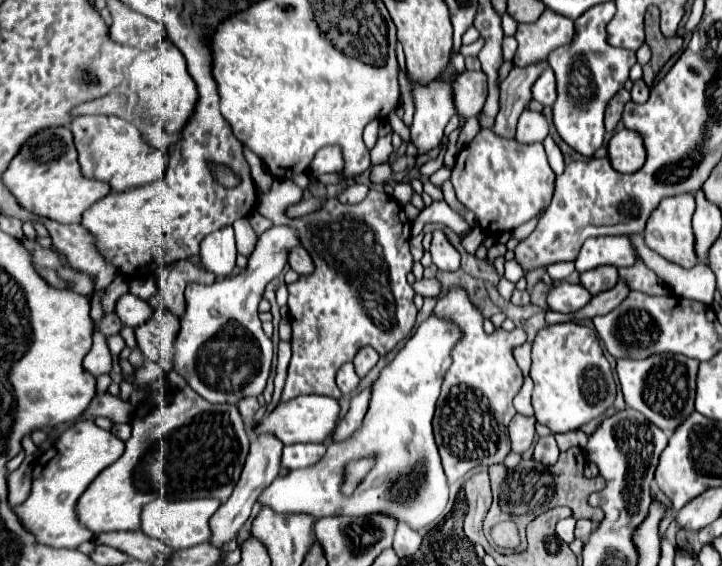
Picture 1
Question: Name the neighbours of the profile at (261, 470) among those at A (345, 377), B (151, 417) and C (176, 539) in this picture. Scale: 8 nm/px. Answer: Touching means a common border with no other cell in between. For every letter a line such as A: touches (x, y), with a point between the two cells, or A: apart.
A: apart
B: touches (240, 474)
C: touches (209, 521)

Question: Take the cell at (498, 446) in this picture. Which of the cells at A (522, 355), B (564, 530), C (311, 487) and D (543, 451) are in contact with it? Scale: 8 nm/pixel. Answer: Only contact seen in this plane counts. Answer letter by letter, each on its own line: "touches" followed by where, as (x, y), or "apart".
A: touches (515, 359)
B: apart
C: touches (441, 387)
D: apart

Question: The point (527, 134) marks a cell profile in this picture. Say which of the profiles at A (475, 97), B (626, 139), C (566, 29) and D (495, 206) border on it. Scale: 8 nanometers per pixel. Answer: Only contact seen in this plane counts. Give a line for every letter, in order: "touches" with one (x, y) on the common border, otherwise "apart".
A: apart
B: apart
C: apart
D: touches (527, 143)

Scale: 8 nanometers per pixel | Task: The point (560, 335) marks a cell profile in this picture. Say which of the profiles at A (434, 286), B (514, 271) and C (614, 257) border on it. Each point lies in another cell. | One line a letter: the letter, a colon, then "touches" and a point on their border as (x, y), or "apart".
A: apart
B: apart
C: apart

